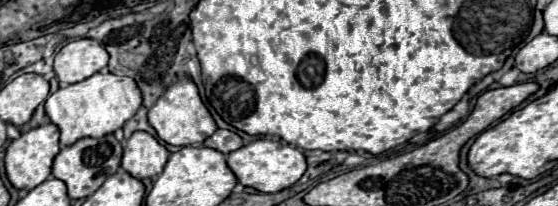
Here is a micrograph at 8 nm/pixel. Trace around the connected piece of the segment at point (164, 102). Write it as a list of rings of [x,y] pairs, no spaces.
[[[193,80],[187,82],[175,82],[149,110],[149,124],[155,128],[157,136],[171,144],[171,146],[193,146],[193,144],[203,144],[215,130],[215,120],[211,118],[209,110],[199,98],[197,86]]]

